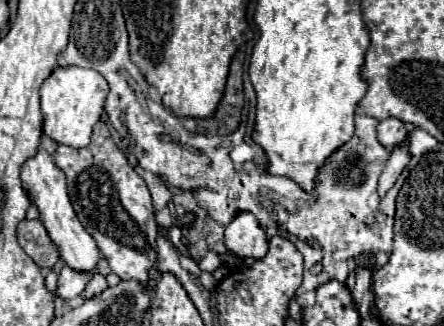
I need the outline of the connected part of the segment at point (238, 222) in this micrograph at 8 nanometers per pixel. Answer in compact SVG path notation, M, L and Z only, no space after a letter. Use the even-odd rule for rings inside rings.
M239 213L225 229L225 245L239 257L265 257L269 241L253 213Z

